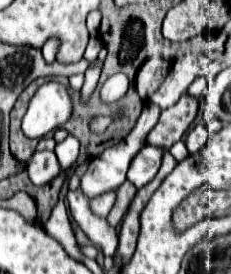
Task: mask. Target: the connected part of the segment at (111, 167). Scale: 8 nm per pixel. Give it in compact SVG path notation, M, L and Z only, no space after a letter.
M146 103L136 127L128 133L128 137L122 143L106 149L96 159L92 159L90 169L82 177L80 189L86 191L86 195L90 197L98 197L106 191L118 189L126 181L130 159L146 145L146 135L156 125L158 117L160 109L154 103Z

